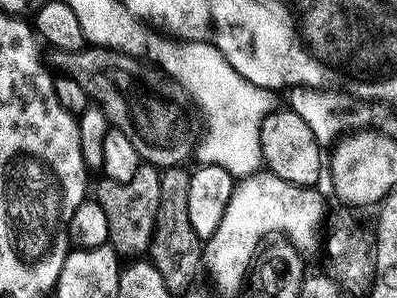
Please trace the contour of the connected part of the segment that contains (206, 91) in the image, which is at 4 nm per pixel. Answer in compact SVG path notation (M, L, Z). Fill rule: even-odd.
M145 23L134 27L134 51L130 56L158 65L195 97L206 123L206 133L194 152L199 164L224 168L234 179L248 178L261 170L260 125L278 105L277 94L271 88L246 81L217 47L173 39Z

